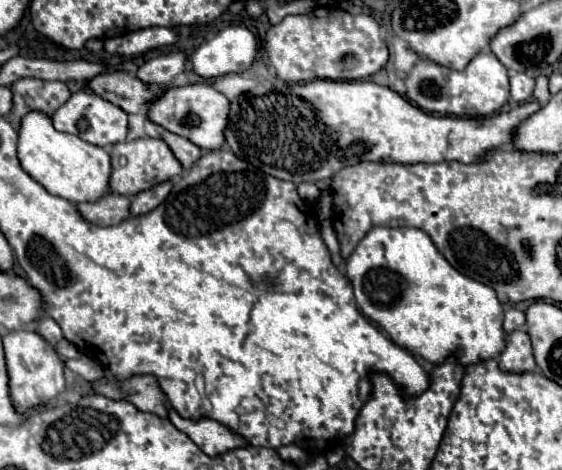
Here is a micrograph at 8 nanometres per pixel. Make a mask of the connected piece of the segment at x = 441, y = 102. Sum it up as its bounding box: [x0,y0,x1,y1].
[405,52,509,118]

